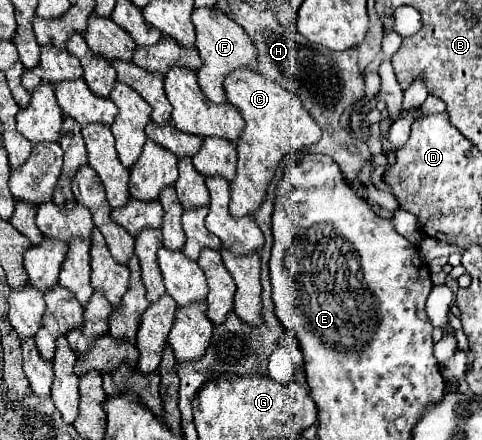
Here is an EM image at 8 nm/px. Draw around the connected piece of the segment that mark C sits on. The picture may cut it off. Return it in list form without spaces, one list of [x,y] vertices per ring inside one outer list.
[[[248,68],[232,70],[228,78],[224,78],[224,92],[226,100],[240,110],[246,122],[236,142],[238,152],[236,178],[230,180],[230,214],[246,216],[254,214],[254,210],[258,210],[258,206],[262,204],[268,182],[272,180],[278,162],[286,154],[294,154],[304,146],[318,142],[320,126],[308,114],[308,110],[304,110],[302,100],[296,94],[290,94],[278,82],[264,78],[254,70]]]

